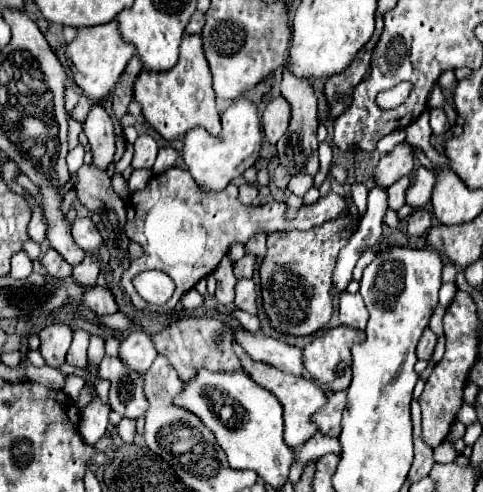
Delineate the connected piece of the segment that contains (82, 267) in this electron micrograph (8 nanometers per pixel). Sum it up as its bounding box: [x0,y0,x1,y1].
[73,256,99,286]

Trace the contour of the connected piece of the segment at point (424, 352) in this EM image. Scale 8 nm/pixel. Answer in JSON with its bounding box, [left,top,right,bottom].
[417,328,437,360]

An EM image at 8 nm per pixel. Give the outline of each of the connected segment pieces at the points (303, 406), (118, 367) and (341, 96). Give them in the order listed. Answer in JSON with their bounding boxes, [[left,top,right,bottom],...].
[[233,344,327,448],[99,356,147,418],[325,16,383,120]]

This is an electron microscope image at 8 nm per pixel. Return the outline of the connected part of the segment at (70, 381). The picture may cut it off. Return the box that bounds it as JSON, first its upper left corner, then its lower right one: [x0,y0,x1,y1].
[63,374,85,399]

